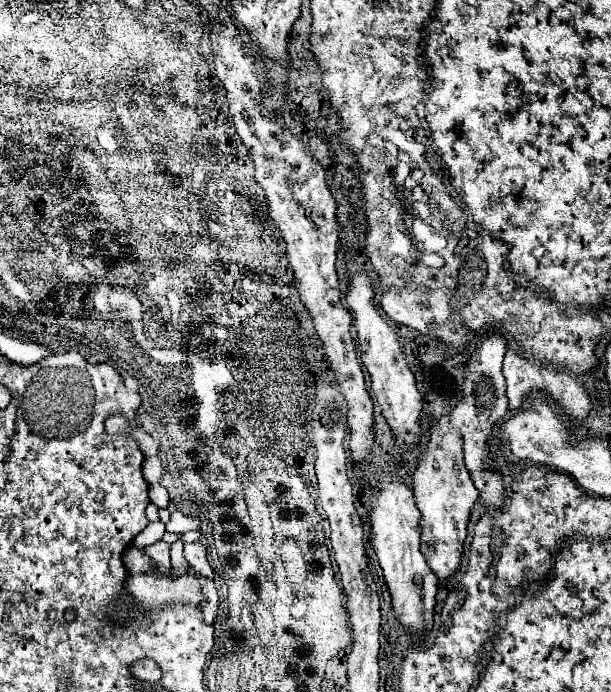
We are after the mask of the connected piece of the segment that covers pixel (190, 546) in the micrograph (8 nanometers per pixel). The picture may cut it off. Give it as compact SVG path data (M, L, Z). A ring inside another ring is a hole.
M199 542L184 544L184 557L193 568L195 576L203 578L213 578L213 568L209 566L207 560L206 548Z

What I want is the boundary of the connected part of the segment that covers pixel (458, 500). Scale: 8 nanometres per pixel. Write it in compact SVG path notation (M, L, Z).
M443 416L431 428L425 456L419 460L413 474L413 494L421 512L421 552L439 582L445 582L458 571L471 508L479 498L479 492L463 464L461 436L449 430L449 416Z

